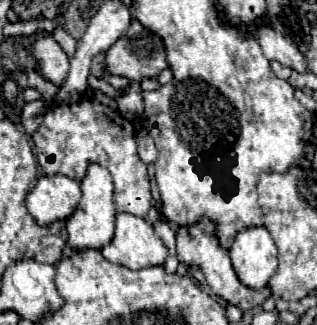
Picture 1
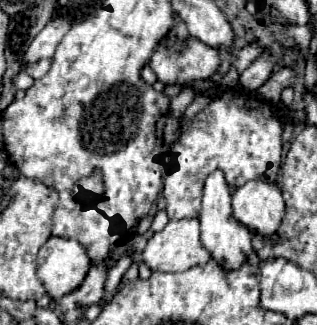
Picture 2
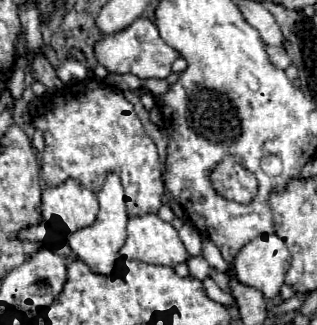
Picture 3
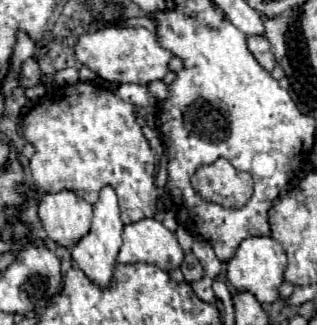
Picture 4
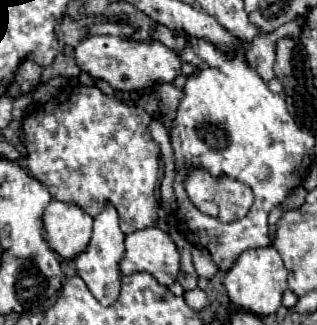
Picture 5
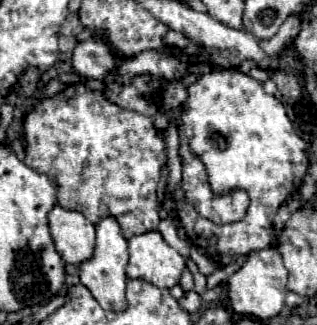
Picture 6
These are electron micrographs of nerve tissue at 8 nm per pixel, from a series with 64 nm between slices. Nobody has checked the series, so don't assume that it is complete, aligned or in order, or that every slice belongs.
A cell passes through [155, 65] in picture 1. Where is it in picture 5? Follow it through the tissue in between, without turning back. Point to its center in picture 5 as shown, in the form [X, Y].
[127, 64]

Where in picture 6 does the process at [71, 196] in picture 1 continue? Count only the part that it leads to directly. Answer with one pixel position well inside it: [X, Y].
[73, 236]

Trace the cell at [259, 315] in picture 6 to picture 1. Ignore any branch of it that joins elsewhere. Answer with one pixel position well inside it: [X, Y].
[254, 255]

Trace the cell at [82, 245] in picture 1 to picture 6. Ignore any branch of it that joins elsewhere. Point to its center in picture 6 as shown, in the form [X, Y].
[105, 274]

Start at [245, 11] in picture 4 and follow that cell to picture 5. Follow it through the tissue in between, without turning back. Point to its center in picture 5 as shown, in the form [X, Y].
[215, 0]

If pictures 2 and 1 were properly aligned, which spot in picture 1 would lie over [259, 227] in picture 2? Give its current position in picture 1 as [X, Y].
[57, 227]

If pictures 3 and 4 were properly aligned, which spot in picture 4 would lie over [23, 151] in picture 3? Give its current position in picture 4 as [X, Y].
[15, 155]

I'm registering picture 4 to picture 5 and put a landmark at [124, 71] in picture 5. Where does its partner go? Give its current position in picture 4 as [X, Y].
[120, 66]

